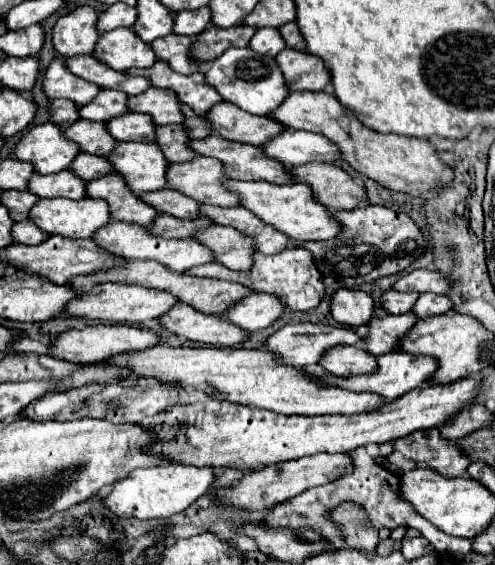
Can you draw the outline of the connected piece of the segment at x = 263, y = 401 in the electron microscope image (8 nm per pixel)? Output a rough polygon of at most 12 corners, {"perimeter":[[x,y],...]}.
{"perimeter":[[155,345],[103,365],[281,415],[357,415],[323,389],[253,349]]}

